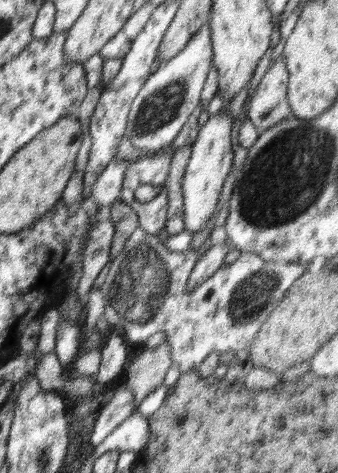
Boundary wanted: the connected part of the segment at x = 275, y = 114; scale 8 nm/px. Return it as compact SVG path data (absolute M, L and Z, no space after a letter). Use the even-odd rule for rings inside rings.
M280 56L261 79L249 104L247 119L254 124L258 133L262 134L293 116L287 100L288 81L286 63Z

